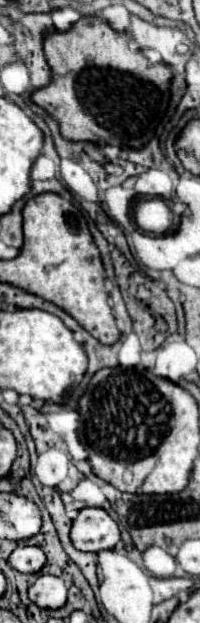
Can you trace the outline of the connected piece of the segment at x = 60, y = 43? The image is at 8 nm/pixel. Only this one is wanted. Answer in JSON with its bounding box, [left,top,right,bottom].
[31,16,173,148]

